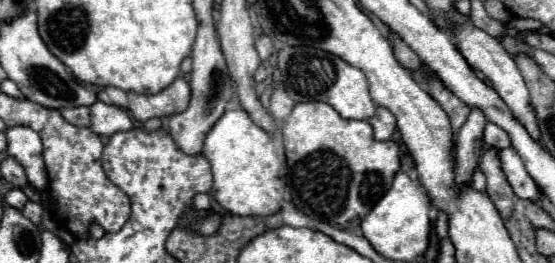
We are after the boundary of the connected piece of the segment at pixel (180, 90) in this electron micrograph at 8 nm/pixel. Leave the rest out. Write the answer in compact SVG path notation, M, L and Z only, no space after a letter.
M184 76L176 78L174 84L164 88L158 94L128 94L128 110L138 122L146 122L150 118L164 118L186 110L186 104L190 104L190 84L184 80Z

